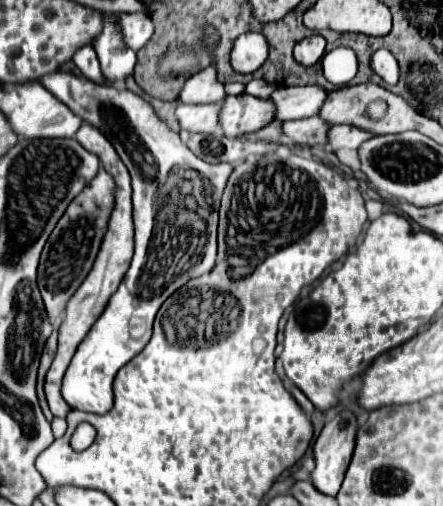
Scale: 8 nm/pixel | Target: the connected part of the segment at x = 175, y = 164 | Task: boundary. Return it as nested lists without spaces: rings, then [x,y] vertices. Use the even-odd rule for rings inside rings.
[[[63,71],[47,73],[39,83],[75,115],[103,131],[131,173],[135,255],[119,289],[111,295],[105,311],[77,347],[61,389],[61,395],[71,409],[103,415],[113,407],[111,385],[115,373],[151,339],[153,319],[161,303],[189,279],[213,269],[217,255],[219,199],[233,167],[229,163],[209,165],[195,157],[189,147],[181,143],[179,135],[157,119],[153,107],[127,89],[97,85],[85,77]],[[183,171],[195,171],[203,177],[201,199],[187,201],[187,195],[177,195],[177,191],[173,191],[171,183],[183,181],[187,175]]]

